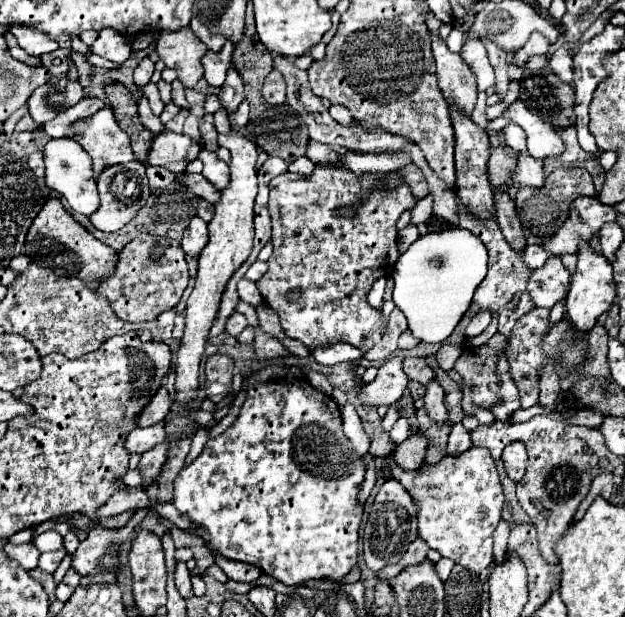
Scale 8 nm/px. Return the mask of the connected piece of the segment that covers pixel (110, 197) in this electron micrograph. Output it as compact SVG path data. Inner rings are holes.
M130 161L126 165L118 165L114 169L104 169L100 179L98 179L98 193L100 193L100 209L98 213L94 213L94 217L90 219L92 225L100 231L106 233L114 233L118 229L122 229L126 223L130 223L138 211L146 205L148 197L150 197L150 189L148 189L148 177L146 177L146 167L138 161ZM132 173L132 177L136 177L138 181L138 191L114 191L114 177L116 175L128 175Z

